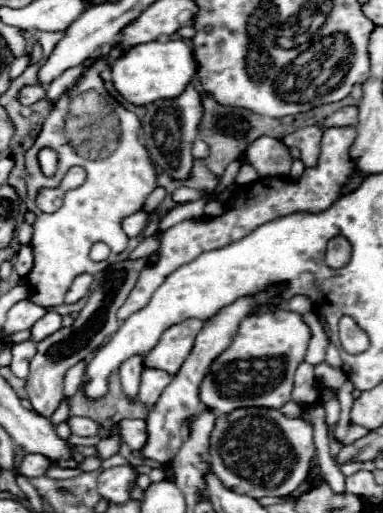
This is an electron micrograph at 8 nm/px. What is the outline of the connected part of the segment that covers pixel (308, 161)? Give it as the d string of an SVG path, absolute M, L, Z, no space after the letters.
M307 126L293 134L287 134L281 138L285 146L297 146L301 150L301 162L305 166L315 166L319 158L319 146L321 146L321 126Z

